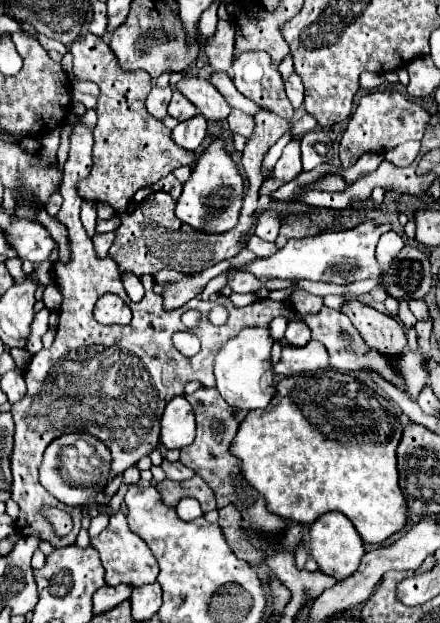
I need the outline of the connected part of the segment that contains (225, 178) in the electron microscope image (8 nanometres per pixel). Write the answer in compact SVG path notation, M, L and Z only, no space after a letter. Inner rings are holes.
M217 135L217 137L213 137L211 145L201 153L201 157L197 159L197 163L193 167L191 177L185 181L183 193L177 199L175 215L183 223L195 227L197 231L225 233L237 225L237 217L239 217L239 211L243 205L243 193L245 193L243 177L241 177L237 165L233 163L229 151L225 149L225 137ZM205 201L229 201L229 207L217 209L217 207L205 205Z

